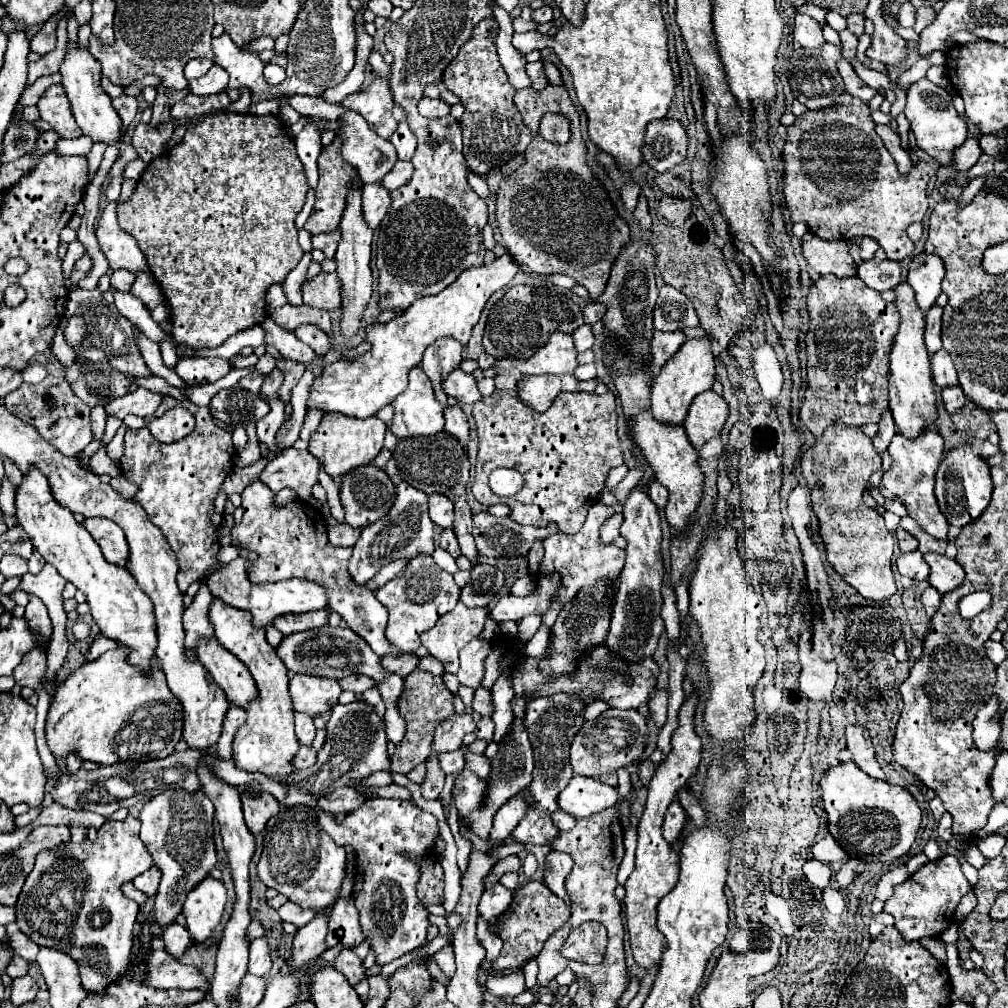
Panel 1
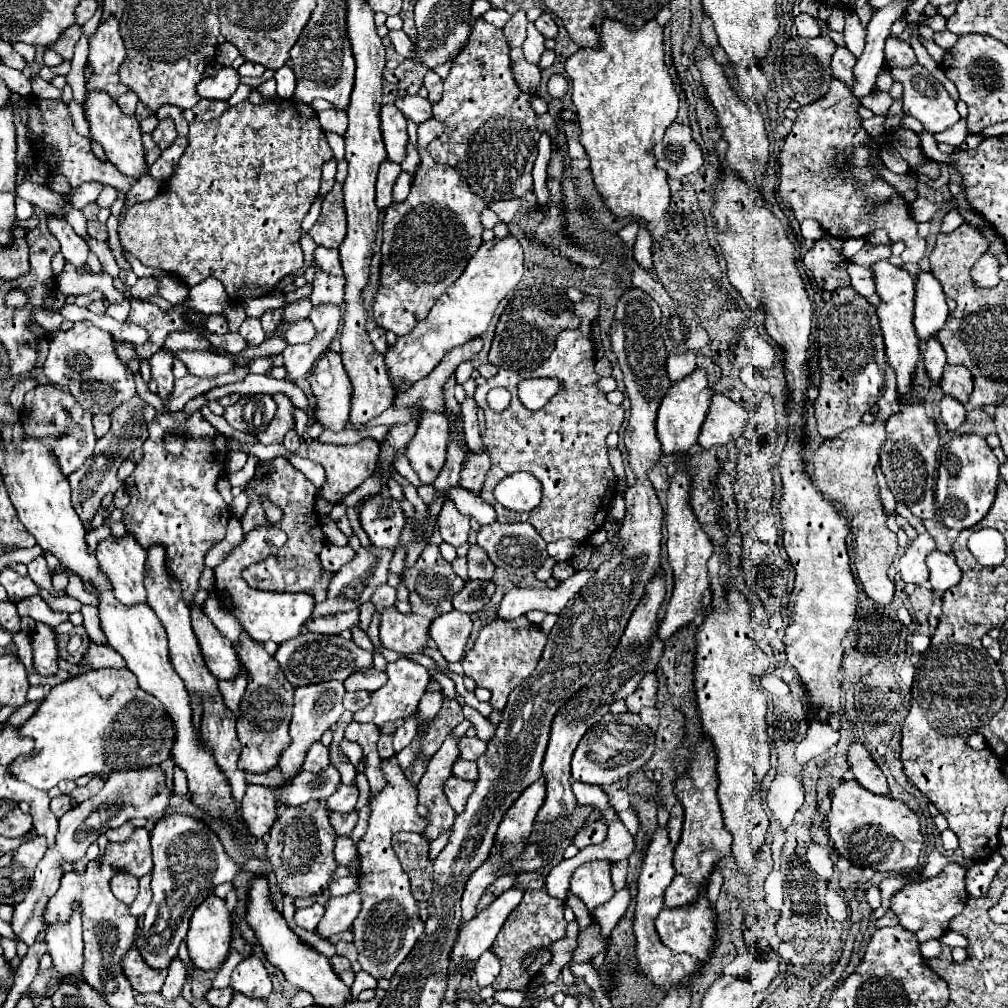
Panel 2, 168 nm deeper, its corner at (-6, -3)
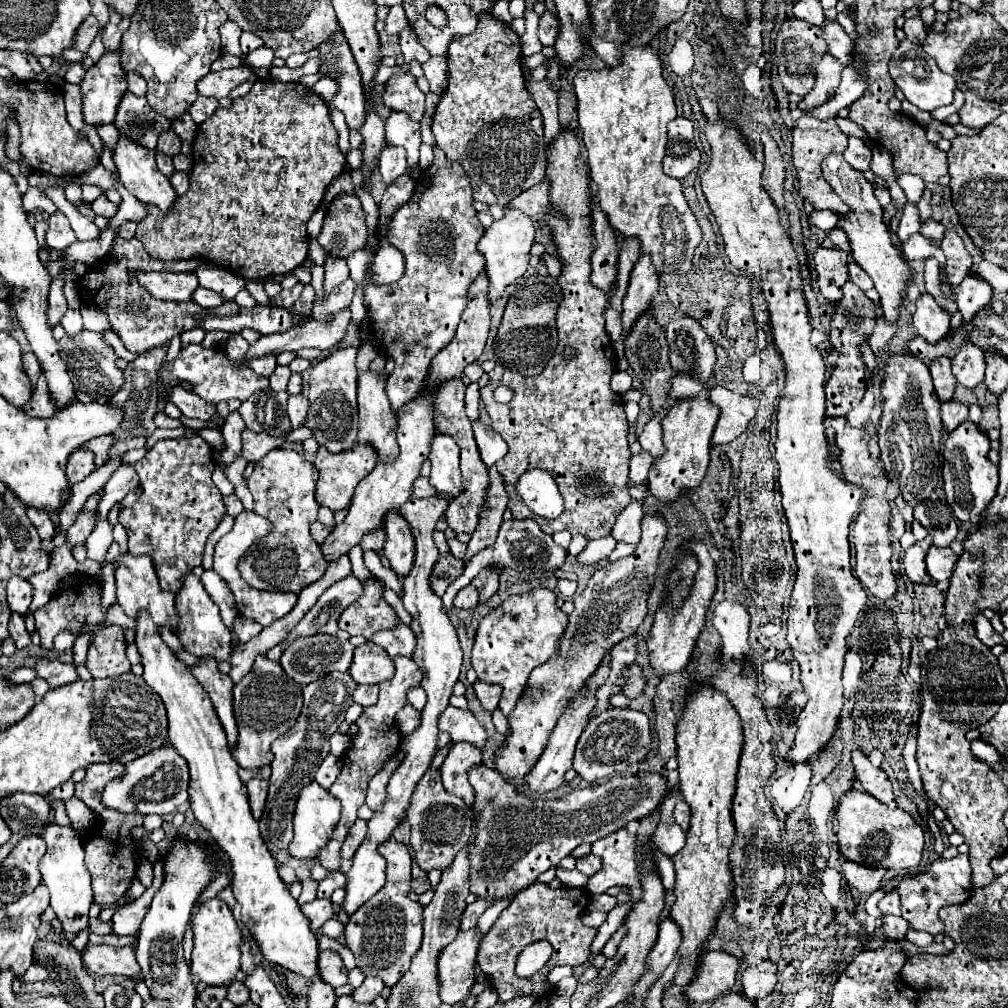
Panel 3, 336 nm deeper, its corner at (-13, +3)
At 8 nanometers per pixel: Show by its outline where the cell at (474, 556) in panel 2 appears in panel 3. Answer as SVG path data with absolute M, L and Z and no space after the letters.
M484 567L484 569L472 579L472 585L478 587L478 591L480 591L480 603L484 603L486 599L490 599L490 597L498 591L498 585L500 585L500 573L498 573L498 569L494 569L494 567Z

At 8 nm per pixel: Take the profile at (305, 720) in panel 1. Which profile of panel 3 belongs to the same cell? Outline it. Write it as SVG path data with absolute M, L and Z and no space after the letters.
M330 753L330 755L322 761L322 765L318 767L318 771L316 771L316 783L320 783L324 789L328 789L328 787L334 783L334 779L338 777L340 769L342 769L342 759L340 759L340 757L334 757L334 755Z

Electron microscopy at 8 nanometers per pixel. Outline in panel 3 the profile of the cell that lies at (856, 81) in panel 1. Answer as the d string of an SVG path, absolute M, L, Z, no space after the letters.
M824 21L824 37L826 37L826 43L830 47L830 55L842 63L842 65L848 65L852 63L854 59L854 51L856 51L856 43L846 35L846 31L840 27L838 21Z

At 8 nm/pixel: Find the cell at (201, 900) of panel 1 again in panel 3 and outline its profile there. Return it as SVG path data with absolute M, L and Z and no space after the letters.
M218 897L200 903L192 917L192 929L194 929L194 951L192 951L192 963L190 963L192 973L198 977L200 983L228 985L240 969L238 945L242 939L230 907L222 903Z

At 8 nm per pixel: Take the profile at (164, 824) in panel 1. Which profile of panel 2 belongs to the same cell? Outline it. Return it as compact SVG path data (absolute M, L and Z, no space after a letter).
M173 813L157 821L151 833L151 849L153 899L143 915L135 947L143 955L143 961L159 971L167 969L171 959L177 957L179 945L187 935L189 919L195 907L199 907L203 899L213 895L213 889L217 885L231 881L239 867L227 857L215 833L211 833L201 821L183 813Z

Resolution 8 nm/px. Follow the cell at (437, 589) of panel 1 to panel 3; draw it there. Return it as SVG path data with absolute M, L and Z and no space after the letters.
M434 531L434 543L436 543L438 551L440 551L440 557L438 557L438 561L436 561L434 569L432 569L430 587L438 597L442 597L444 591L448 589L448 585L454 583L458 579L458 575L464 573L464 561L458 561L456 557L452 557L442 531Z

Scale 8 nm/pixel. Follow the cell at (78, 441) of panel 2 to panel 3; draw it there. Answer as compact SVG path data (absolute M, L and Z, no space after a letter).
M78 447L76 451L72 451L72 455L68 459L68 467L66 467L70 485L74 485L74 483L82 481L84 477L88 477L94 469L96 469L96 465L94 465L94 453L90 449Z

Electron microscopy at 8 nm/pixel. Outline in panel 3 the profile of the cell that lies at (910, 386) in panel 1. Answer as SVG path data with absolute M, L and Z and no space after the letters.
M832 153L822 161L822 173L824 179L830 183L830 187L842 197L842 201L850 203L854 213L850 217L840 217L838 227L842 227L850 239L850 249L854 261L870 275L870 279L876 285L876 291L880 293L880 307L884 311L884 317L888 323L898 323L900 319L900 303L906 297L906 287L912 283L916 271L906 263L902 253L892 245L892 237L888 233L888 227L882 221L882 207L874 197L872 185L866 181L862 171L856 171L852 165L844 161L842 155Z

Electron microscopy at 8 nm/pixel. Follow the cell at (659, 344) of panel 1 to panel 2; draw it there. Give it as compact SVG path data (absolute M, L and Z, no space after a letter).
M691 351L683 353L683 355L669 355L669 359L667 359L667 373L669 373L669 379L673 383L691 375L695 371L695 367L697 367L695 355Z

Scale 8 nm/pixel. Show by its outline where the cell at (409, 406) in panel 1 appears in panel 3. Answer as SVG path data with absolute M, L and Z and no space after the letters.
M436 433L428 459L432 463L430 483L436 487L436 491L456 497L460 491L460 447L456 441L450 435Z

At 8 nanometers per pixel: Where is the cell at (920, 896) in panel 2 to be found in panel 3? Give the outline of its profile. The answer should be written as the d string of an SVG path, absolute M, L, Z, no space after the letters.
M956 855L954 859L936 859L926 873L904 877L898 885L902 917L910 923L912 929L922 929L930 935L944 931L944 925L938 917L938 911L946 905L962 905L972 895L972 869L968 855Z

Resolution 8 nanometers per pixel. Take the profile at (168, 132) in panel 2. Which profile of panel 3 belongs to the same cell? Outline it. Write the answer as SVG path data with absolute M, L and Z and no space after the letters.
M168 129L164 131L160 137L158 137L158 151L174 157L176 153L180 153L180 147L182 147L182 139L174 133L174 129Z

